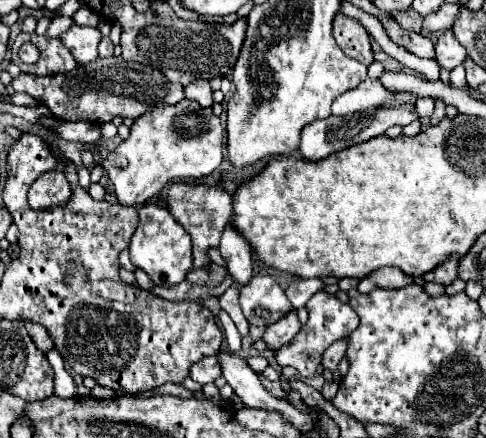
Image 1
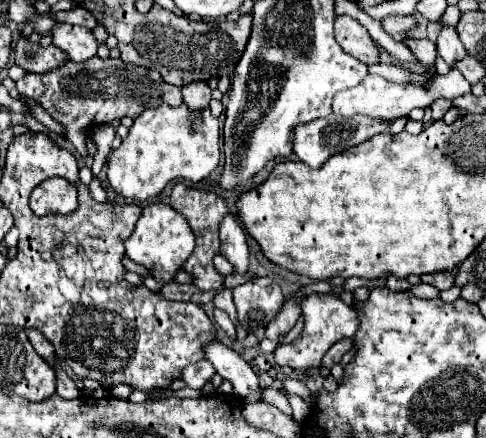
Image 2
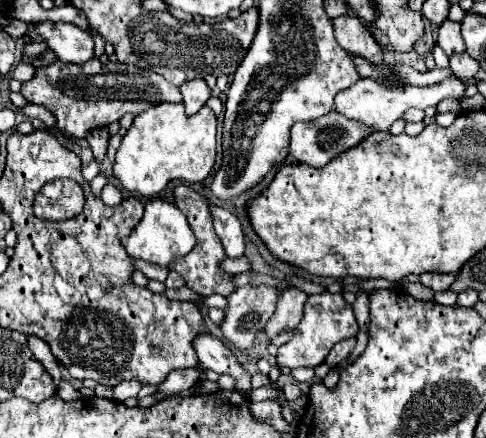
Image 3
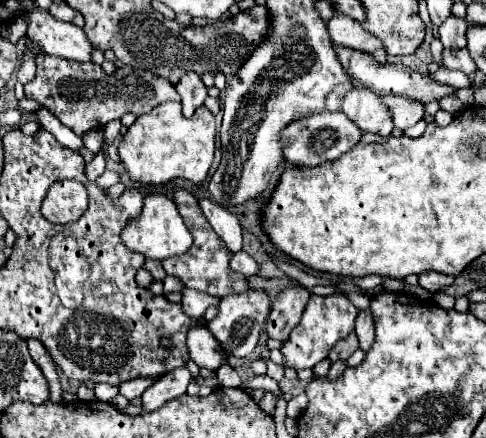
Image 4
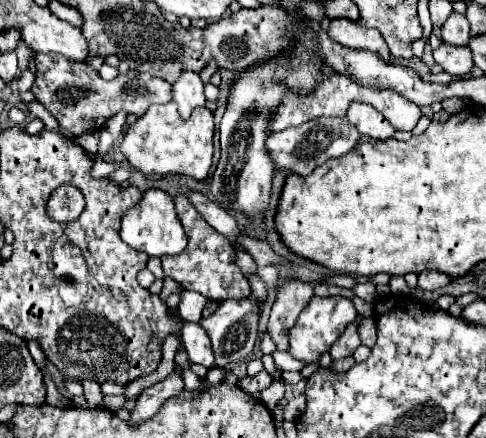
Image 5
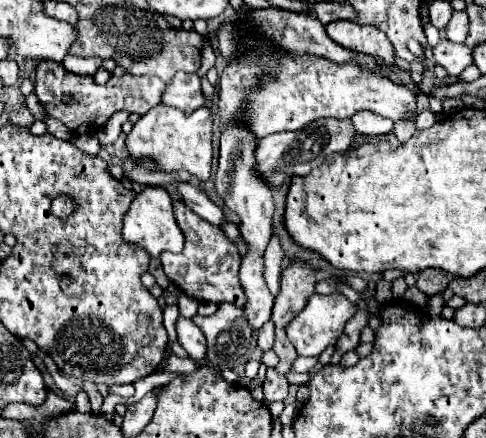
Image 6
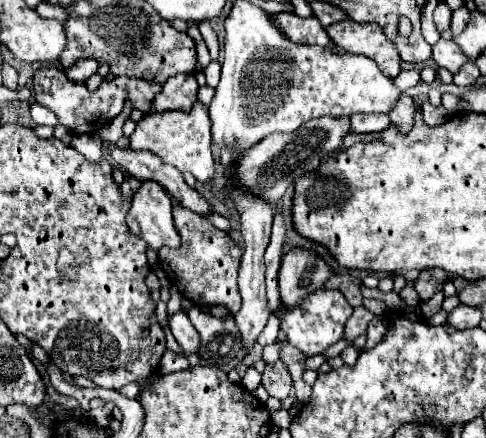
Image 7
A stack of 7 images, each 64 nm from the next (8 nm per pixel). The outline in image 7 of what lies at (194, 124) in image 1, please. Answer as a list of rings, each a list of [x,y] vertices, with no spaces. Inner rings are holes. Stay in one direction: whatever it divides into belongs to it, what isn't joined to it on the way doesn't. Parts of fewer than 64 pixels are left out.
[[[196,102],[192,112],[154,112],[146,114],[130,136],[132,150],[150,150],[162,162],[172,164],[180,172],[190,172],[198,182],[206,182],[214,174],[214,158],[210,152],[210,116],[202,102]]]

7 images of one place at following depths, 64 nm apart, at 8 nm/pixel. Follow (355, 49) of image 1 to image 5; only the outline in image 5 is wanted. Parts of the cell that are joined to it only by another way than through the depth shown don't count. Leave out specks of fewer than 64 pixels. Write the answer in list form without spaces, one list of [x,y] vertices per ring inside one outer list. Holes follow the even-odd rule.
[[[334,18],[334,20],[330,20],[328,36],[342,46],[376,52],[376,54],[380,54],[382,60],[390,62],[390,52],[388,52],[388,46],[384,44],[384,38],[380,36],[380,32],[368,30],[368,28],[360,26],[358,22],[352,22],[348,18],[340,18],[340,20]]]

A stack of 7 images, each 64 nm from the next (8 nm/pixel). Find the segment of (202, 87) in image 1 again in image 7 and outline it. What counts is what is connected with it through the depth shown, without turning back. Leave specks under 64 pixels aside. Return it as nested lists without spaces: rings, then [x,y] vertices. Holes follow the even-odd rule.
[[[176,74],[162,86],[160,94],[154,98],[152,112],[164,110],[190,112],[196,100],[198,100],[198,82],[194,74]]]

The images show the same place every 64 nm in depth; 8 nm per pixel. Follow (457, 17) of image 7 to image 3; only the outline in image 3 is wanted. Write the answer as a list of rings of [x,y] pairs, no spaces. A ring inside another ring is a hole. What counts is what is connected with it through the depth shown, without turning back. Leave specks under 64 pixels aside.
[[[444,20],[444,24],[442,24],[440,30],[438,30],[438,40],[436,40],[436,44],[444,50],[446,56],[466,52],[464,40],[462,40],[462,36],[460,36],[460,22]]]

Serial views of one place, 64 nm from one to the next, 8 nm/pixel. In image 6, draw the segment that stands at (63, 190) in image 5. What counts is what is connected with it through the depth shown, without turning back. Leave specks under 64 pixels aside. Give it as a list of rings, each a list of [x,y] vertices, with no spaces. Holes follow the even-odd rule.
[[[58,194],[58,196],[52,200],[52,214],[54,214],[56,218],[66,218],[66,216],[70,216],[74,210],[76,210],[76,202],[74,202],[72,196],[68,196],[68,194]]]

